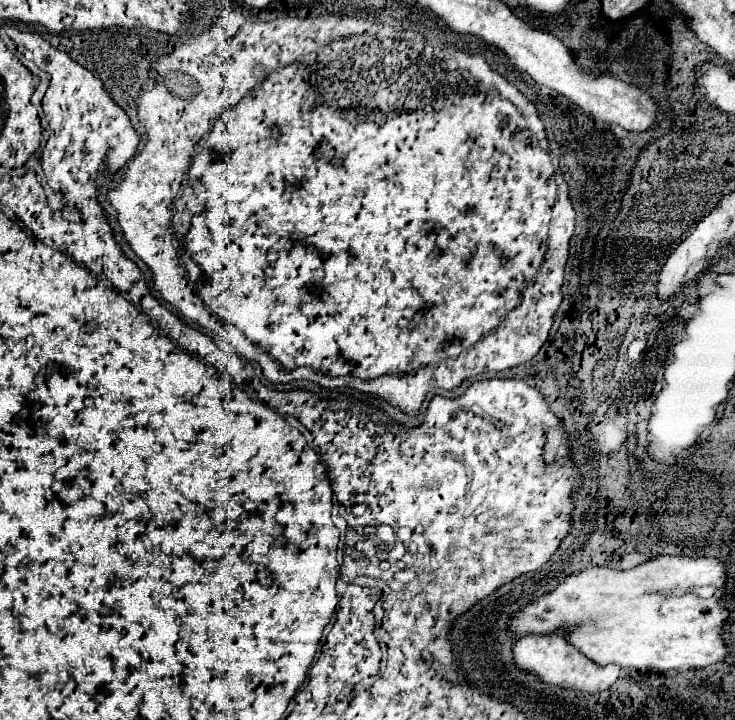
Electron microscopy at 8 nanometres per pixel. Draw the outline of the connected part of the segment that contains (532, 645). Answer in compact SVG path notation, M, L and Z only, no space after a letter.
M560 635L522 637L522 639L516 641L516 645L512 649L512 657L514 657L514 665L518 669L522 669L524 673L534 675L548 685L562 687L562 689L568 689L568 691L576 691L580 695L594 695L594 693L606 691L620 677L618 665L606 665L606 667L594 665L594 661L590 661L586 655L582 655L572 645L568 645L564 641L564 637L560 637Z

